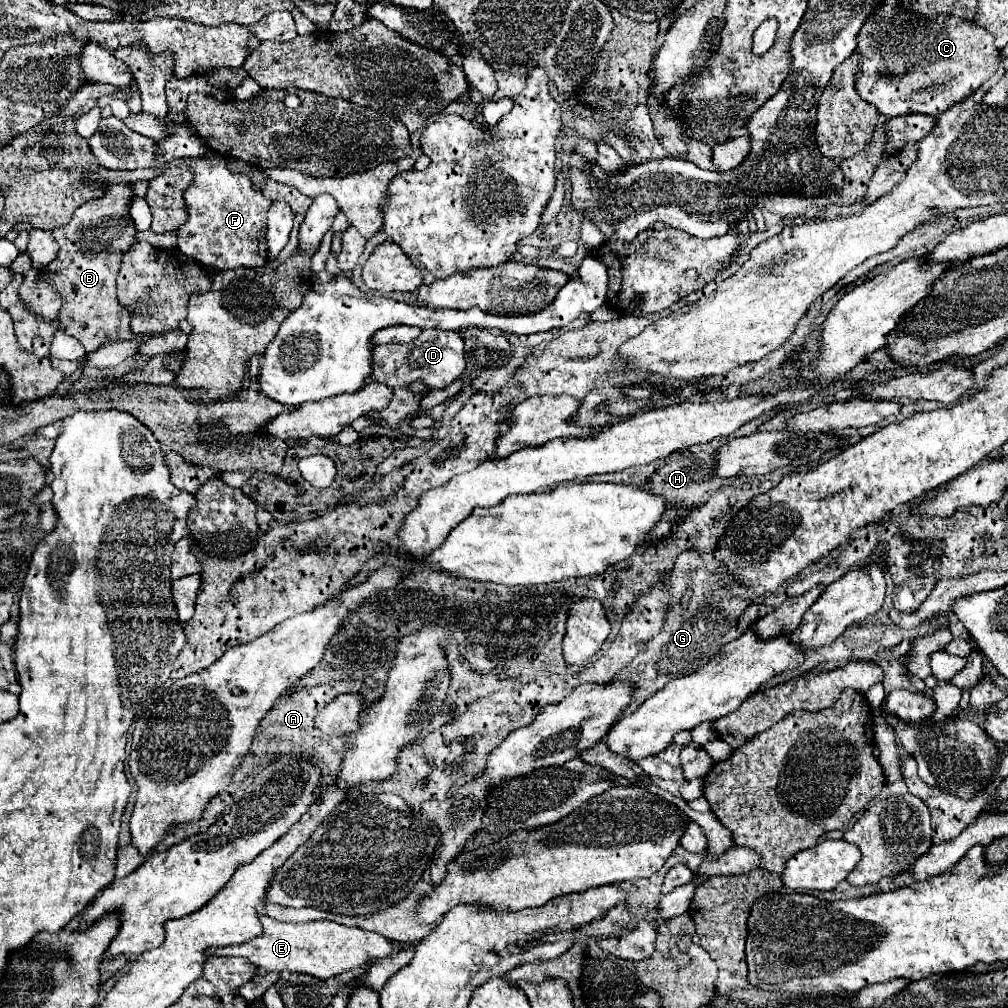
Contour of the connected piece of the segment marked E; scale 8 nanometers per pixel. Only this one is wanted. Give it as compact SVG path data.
M266 914L258 916L262 922L262 934L256 936L250 942L238 944L238 946L228 946L228 948L216 948L208 950L208 954L214 956L244 956L248 958L254 966L276 970L290 970L290 972L302 972L310 974L320 980L328 980L330 976L338 976L340 972L346 970L358 970L362 968L370 958L386 958L388 954L400 952L398 942L390 942L384 936L378 936L376 932L366 932L360 928L348 928L330 920L318 920L318 922L302 922L302 924L292 924L292 922L280 922L274 920Z

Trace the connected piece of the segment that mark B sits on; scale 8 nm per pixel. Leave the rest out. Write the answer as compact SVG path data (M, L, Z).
M114 186L106 196L82 204L68 224L52 232L54 240L60 244L60 252L54 260L54 274L50 272L48 278L62 294L60 328L78 338L86 354L100 348L106 338L110 342L130 340L134 336L130 332L130 312L120 306L116 298L116 276L122 256L136 242L136 226L128 214L132 198L134 192L130 186Z

